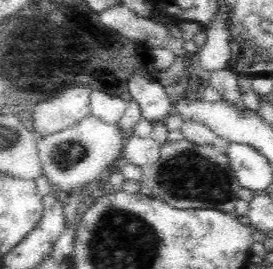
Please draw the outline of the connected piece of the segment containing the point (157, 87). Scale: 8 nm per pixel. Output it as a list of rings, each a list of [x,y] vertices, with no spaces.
[[[135,75],[127,86],[132,100],[137,101],[141,107],[143,119],[152,123],[163,122],[173,112],[174,104],[167,95],[165,86],[157,78],[149,80]]]

